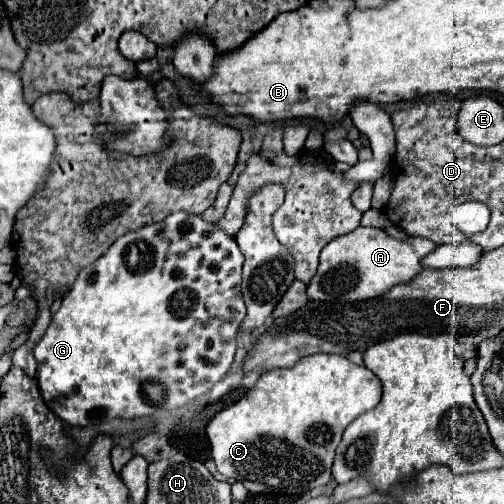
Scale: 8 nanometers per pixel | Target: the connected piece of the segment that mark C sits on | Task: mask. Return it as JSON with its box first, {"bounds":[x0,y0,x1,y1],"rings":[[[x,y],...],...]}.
{"bounds":[206,354,380,496],"rings":[[[312,354],[300,358],[292,368],[264,372],[242,400],[218,412],[208,422],[206,436],[210,440],[212,460],[224,478],[242,482],[252,494],[296,496],[308,488],[324,486],[332,478],[334,452],[342,440],[342,432],[358,416],[374,410],[380,396],[380,380],[366,366],[356,366],[346,356]]]}

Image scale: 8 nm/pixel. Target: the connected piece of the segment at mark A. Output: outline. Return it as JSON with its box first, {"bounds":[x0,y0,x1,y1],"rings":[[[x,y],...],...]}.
{"bounds":[308,226,438,302],"rings":[[[358,226],[354,232],[334,238],[320,254],[320,266],[314,280],[308,284],[308,296],[312,300],[330,302],[354,302],[370,300],[390,292],[398,284],[412,282],[420,272],[424,272],[422,258],[438,248],[436,242],[420,236],[410,236],[408,240],[398,240],[388,236],[378,228]]]}

